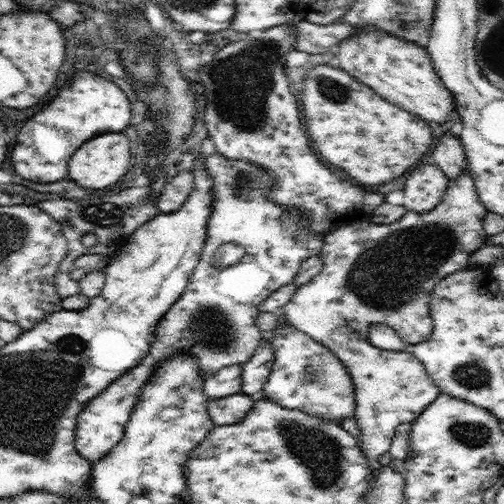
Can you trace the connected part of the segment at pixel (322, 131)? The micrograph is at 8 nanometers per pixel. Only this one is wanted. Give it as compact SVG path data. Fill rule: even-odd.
M319 64L308 70L305 76L304 98L302 98L304 114L306 114L306 128L310 140L318 154L338 166L340 170L348 172L362 184L387 184L404 175L408 168L424 157L432 146L432 130L428 122L412 116L410 112L386 102L367 84L362 84L350 76L345 70L334 68L331 65Z

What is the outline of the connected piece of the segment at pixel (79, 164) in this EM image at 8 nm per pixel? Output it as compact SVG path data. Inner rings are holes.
M120 132L120 134L106 134L106 136L100 136L100 138L92 138L90 142L86 142L70 160L68 164L68 170L70 170L70 178L78 184L78 186L84 186L84 188L94 188L94 190L100 190L100 188L109 188L111 185L116 185L124 178L124 172L130 164L130 142L128 138Z

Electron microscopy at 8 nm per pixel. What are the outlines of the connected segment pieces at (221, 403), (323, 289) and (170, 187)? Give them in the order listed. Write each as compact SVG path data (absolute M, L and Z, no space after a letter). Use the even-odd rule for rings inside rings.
M240 392L229 397L208 400L207 411L214 425L238 424L250 412L254 401L254 396Z
M464 170L456 182L449 182L444 198L430 213L406 212L400 220L391 224L378 225L371 221L356 222L323 236L320 249L323 265L321 271L283 306L282 316L298 330L330 349L348 370L355 388L354 418L360 429L360 445L368 464L372 467L370 490L381 470L378 458L388 452L398 426L403 422L413 423L425 408L434 402L441 390L428 376L425 366L410 352L382 350L369 342L371 324L379 324L388 319L389 325L407 343L416 344L430 338L433 320L429 307L430 295L434 287L446 278L466 267L473 266L470 254L478 250L487 240L484 230L486 208L479 199L474 180L468 170Z
M184 171L165 185L164 191L158 197L157 208L159 213L172 213L180 210L189 199L194 188L194 176L191 171Z

